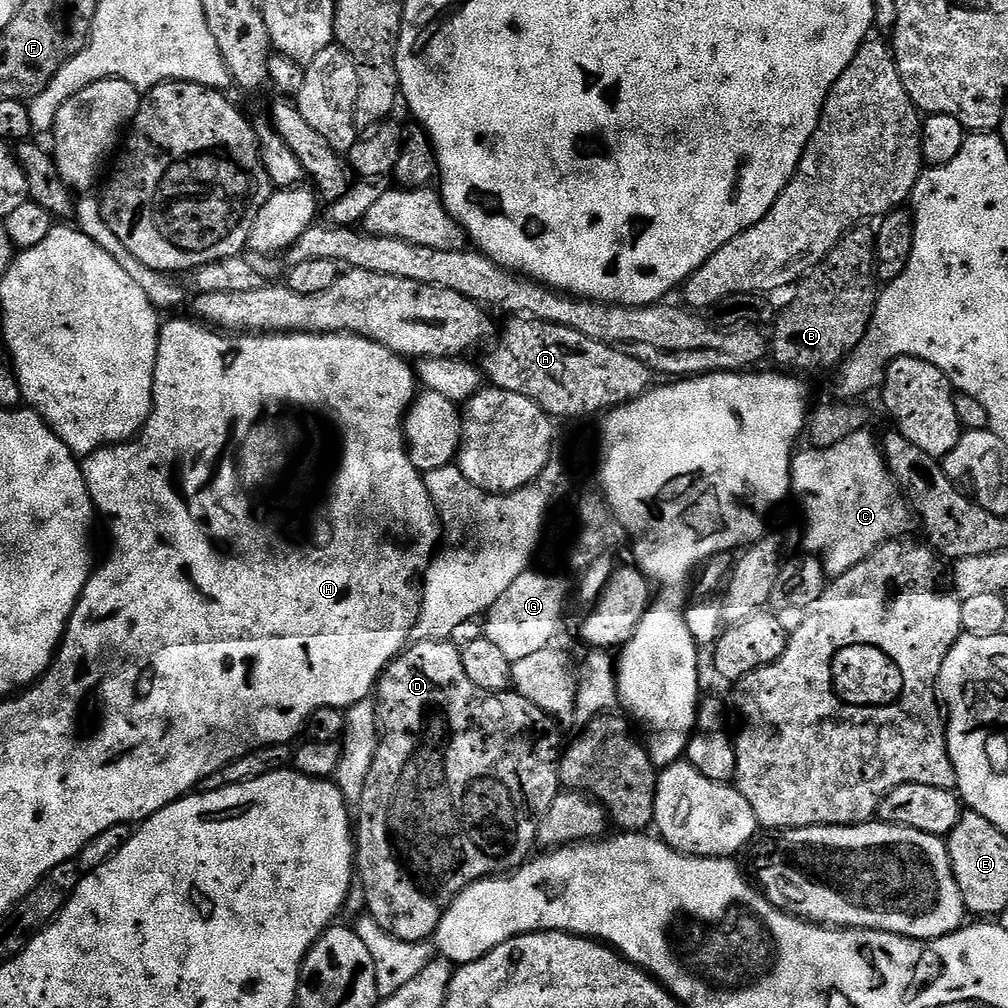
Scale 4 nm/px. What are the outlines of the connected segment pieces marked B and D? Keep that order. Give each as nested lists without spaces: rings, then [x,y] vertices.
[[[857,226],[855,228],[851,228],[848,233],[843,236],[840,241],[835,244],[834,247],[830,250],[830,254],[825,258],[825,260],[821,260],[819,264],[816,265],[815,268],[812,269],[811,272],[807,273],[795,285],[794,291],[796,293],[792,296],[792,301],[789,302],[788,305],[784,308],[784,313],[777,315],[774,320],[774,325],[776,324],[776,329],[771,330],[770,332],[770,356],[771,359],[774,358],[777,360],[777,365],[787,366],[793,373],[796,374],[805,374],[804,372],[824,372],[827,368],[835,369],[837,366],[843,364],[844,360],[848,357],[855,348],[862,342],[862,338],[866,334],[866,330],[870,326],[870,322],[872,321],[872,315],[874,314],[874,310],[876,309],[876,298],[878,295],[878,277],[876,275],[876,233],[868,226]]]
[[[417,639],[411,646],[405,647],[404,651],[396,657],[395,661],[388,665],[384,670],[384,675],[380,677],[378,681],[378,687],[374,692],[374,700],[378,705],[378,719],[380,721],[380,727],[383,735],[380,738],[380,745],[376,751],[376,757],[374,758],[374,766],[370,766],[370,778],[366,778],[366,790],[364,796],[359,802],[358,811],[360,811],[360,820],[358,816],[358,823],[354,828],[354,843],[356,845],[356,863],[354,865],[355,871],[358,873],[358,880],[364,883],[364,896],[368,899],[367,911],[376,918],[383,928],[387,929],[393,936],[399,939],[421,941],[435,937],[436,927],[440,925],[440,920],[444,916],[444,910],[452,903],[456,898],[457,892],[461,892],[463,888],[473,884],[476,880],[483,880],[489,876],[497,874],[507,874],[520,867],[533,855],[532,847],[537,847],[538,841],[536,835],[538,834],[538,826],[542,822],[542,818],[546,814],[546,810],[550,810],[550,802],[554,802],[556,795],[562,791],[562,785],[560,783],[560,766],[554,759],[552,760],[552,751],[556,747],[561,747],[560,740],[556,736],[551,736],[551,732],[558,728],[558,724],[552,716],[542,711],[532,701],[528,701],[522,697],[515,690],[509,690],[506,692],[487,692],[477,686],[472,681],[472,675],[466,670],[466,666],[462,662],[460,657],[460,648],[453,644],[451,639],[447,640],[422,640]]]

